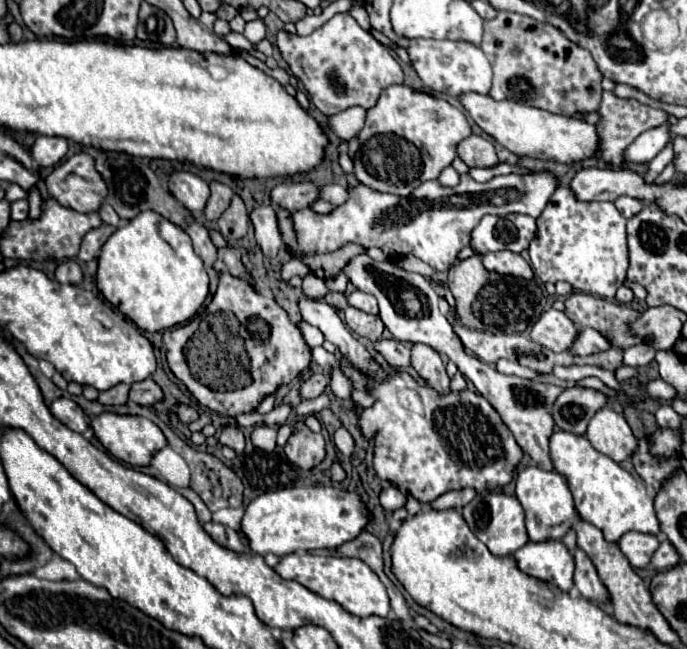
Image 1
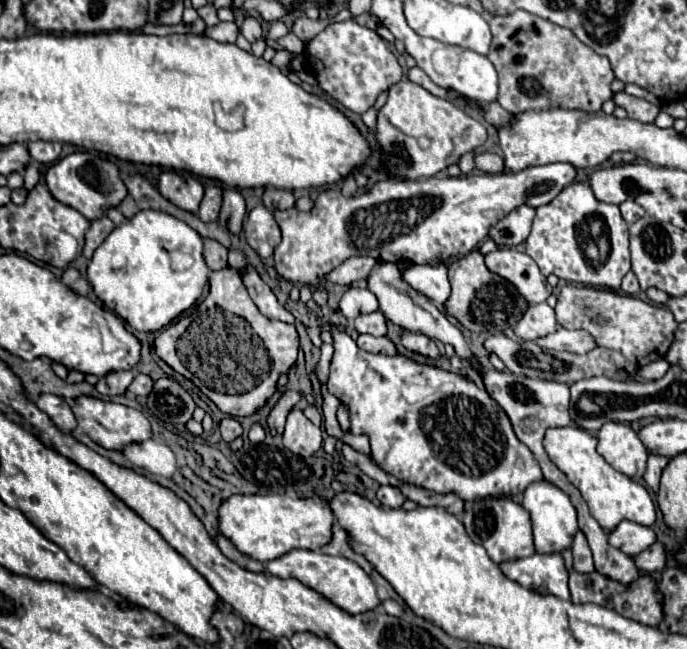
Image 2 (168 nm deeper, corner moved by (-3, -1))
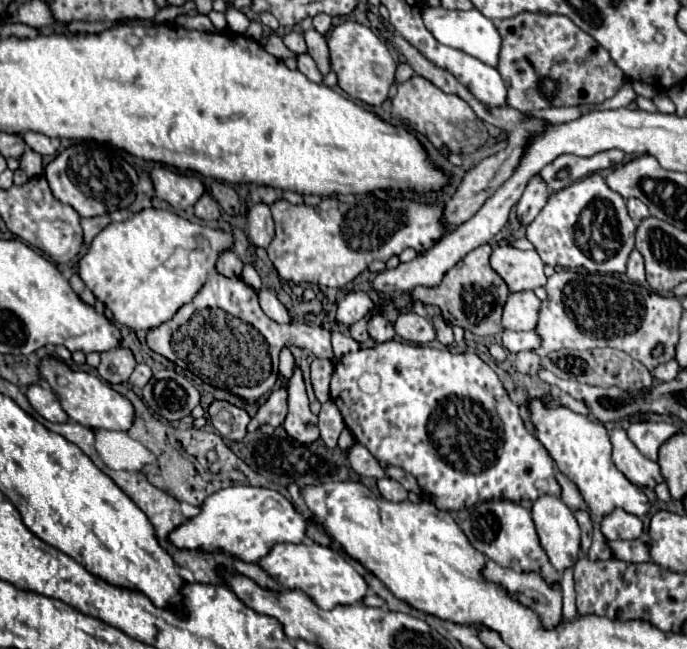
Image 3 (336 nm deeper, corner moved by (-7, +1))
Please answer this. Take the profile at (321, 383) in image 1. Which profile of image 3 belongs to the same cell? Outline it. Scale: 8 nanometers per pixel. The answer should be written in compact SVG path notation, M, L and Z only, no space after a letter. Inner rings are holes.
M278 388L274 390L268 400L260 406L256 418L250 420L250 426L247 426L248 432L258 430L262 424L270 424L270 426L280 426L284 422L288 414L288 394L286 388Z

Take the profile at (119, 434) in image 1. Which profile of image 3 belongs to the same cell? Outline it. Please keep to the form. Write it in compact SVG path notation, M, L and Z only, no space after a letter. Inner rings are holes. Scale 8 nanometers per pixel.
M46 358L42 362L42 378L50 384L52 392L58 396L62 408L66 414L76 420L78 424L86 428L102 428L102 430L118 430L118 432L128 432L130 426L134 424L134 406L128 398L112 390L110 384L102 382L100 378L86 374L86 372L76 372L66 364L60 364L56 358Z

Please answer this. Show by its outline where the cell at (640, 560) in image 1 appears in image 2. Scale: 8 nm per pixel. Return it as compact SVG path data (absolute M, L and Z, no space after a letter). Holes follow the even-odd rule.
M622 520L612 532L608 532L608 544L614 548L620 548L628 556L636 556L642 552L642 548L648 548L656 542L656 536L652 528L640 526L630 520Z

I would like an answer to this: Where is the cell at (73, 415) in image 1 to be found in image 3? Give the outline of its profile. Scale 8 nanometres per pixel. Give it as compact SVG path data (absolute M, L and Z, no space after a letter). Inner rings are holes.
M32 384L28 388L28 400L32 404L32 408L46 418L48 422L68 422L68 414L62 410L62 404L58 402L58 398L54 398L54 392L44 386L44 384Z

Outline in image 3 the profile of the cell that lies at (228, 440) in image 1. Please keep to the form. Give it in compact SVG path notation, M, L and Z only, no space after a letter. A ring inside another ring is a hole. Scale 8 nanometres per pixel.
M212 402L208 408L208 418L214 424L214 428L222 434L222 438L228 440L242 440L246 436L246 426L250 422L246 410L236 408L228 402Z

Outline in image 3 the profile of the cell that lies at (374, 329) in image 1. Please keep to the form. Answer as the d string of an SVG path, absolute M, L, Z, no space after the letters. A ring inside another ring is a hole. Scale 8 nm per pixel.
M374 314L370 318L370 322L368 322L368 334L376 342L388 342L388 340L392 340L396 336L392 322L386 320L382 314Z

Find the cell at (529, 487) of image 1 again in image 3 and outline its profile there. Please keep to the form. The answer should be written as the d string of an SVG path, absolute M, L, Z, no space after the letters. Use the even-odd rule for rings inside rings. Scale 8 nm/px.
M542 494L532 506L532 520L550 564L562 572L580 556L580 526L574 512L558 498Z

